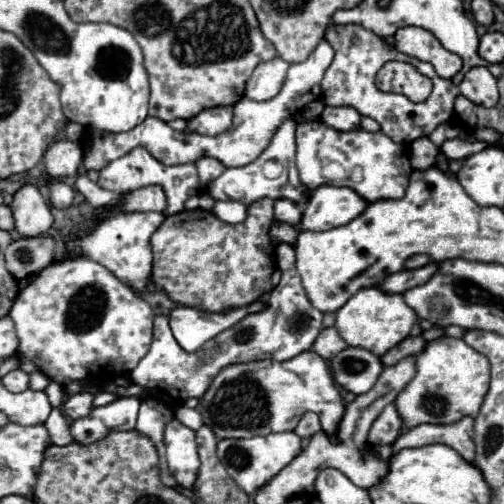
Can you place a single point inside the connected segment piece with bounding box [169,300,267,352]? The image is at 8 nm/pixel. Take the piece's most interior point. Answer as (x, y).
(192, 328)

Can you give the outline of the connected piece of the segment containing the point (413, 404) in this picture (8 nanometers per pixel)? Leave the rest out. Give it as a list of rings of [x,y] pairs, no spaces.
[[[443,336],[443,338],[437,338],[433,342],[427,342],[425,350],[421,354],[417,354],[415,378],[399,392],[399,396],[395,400],[397,412],[399,412],[401,422],[403,422],[399,434],[405,434],[407,430],[411,430],[419,424],[443,424],[443,426],[447,426],[447,424],[459,422],[465,416],[475,418],[487,390],[489,390],[489,360],[483,354],[479,354],[477,350],[467,346],[461,338]]]

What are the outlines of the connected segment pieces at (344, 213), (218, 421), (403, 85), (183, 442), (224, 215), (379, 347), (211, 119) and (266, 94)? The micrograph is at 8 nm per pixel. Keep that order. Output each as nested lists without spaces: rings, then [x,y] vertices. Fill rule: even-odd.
[[[319,186],[311,192],[303,208],[299,230],[323,232],[337,226],[345,226],[365,210],[367,202],[349,188]]]
[[[313,350],[287,362],[259,360],[227,366],[217,374],[203,400],[199,402],[201,404],[197,410],[201,412],[203,422],[215,432],[219,440],[267,436],[271,432],[295,430],[297,422],[307,410],[317,412],[323,430],[333,432],[345,410],[329,364]]]
[[[387,62],[377,72],[377,88],[383,92],[405,94],[413,102],[423,102],[431,94],[431,80],[417,72],[415,66],[405,62]]]
[[[173,418],[165,426],[165,446],[167,446],[167,464],[177,484],[183,488],[193,488],[201,466],[195,444],[195,432],[183,426],[177,418]]]
[[[215,202],[211,212],[227,224],[237,224],[237,222],[245,220],[245,216],[247,216],[245,210],[247,210],[247,206],[241,202]]]
[[[363,288],[355,296],[351,296],[343,308],[337,310],[335,328],[349,346],[359,346],[381,356],[409,336],[415,320],[417,314],[405,304],[401,294],[391,296],[381,292],[379,288]]]
[[[217,106],[203,110],[195,118],[187,122],[187,128],[197,134],[207,134],[207,136],[217,136],[219,132],[225,132],[231,126],[233,118],[233,108],[231,106]]]
[[[281,58],[261,62],[261,66],[257,66],[257,70],[251,74],[251,78],[247,82],[245,96],[249,100],[259,100],[259,102],[271,100],[273,96],[279,94],[287,68],[289,68],[289,64]]]

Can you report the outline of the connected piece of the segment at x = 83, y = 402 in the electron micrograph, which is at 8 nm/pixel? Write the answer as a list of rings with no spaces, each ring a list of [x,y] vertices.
[[[79,392],[79,394],[69,396],[69,398],[63,402],[61,410],[63,410],[63,414],[65,414],[67,418],[77,420],[77,418],[83,418],[85,414],[91,412],[91,408],[93,408],[93,406],[91,406],[91,400],[93,400],[93,394]]]

